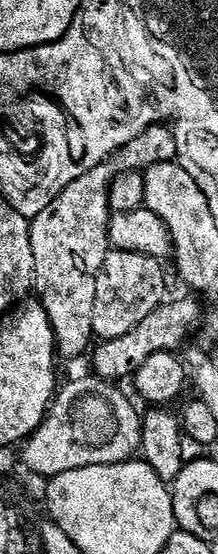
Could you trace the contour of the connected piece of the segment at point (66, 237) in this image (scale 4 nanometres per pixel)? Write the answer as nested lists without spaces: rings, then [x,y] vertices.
[[[166,124],[154,125],[98,167],[72,181],[54,199],[50,208],[46,208],[46,212],[31,219],[32,251],[36,261],[34,290],[38,301],[50,316],[61,359],[80,358],[84,353],[85,357],[94,342],[92,329],[96,279],[104,269],[104,261],[110,249],[108,225],[112,222],[114,211],[108,204],[108,196],[114,180],[128,171],[143,172],[154,164],[173,162],[176,159],[175,131]]]

